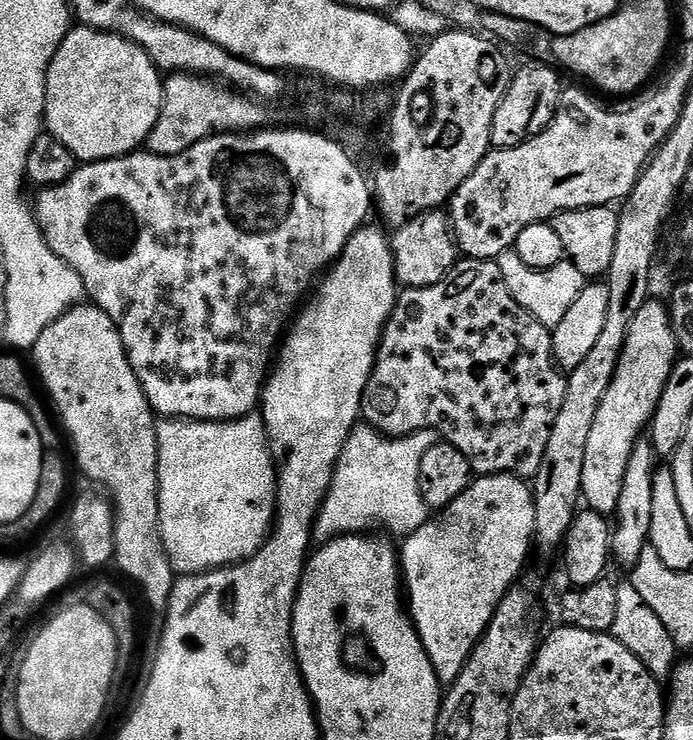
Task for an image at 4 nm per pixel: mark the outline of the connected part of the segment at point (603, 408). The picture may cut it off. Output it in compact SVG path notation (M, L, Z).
M656 298L649 299L642 310L638 310L626 334L616 373L598 406L587 441L581 490L583 503L591 511L607 517L615 513L634 446L651 425L677 359L676 331L672 328L669 309L665 305L663 308Z

